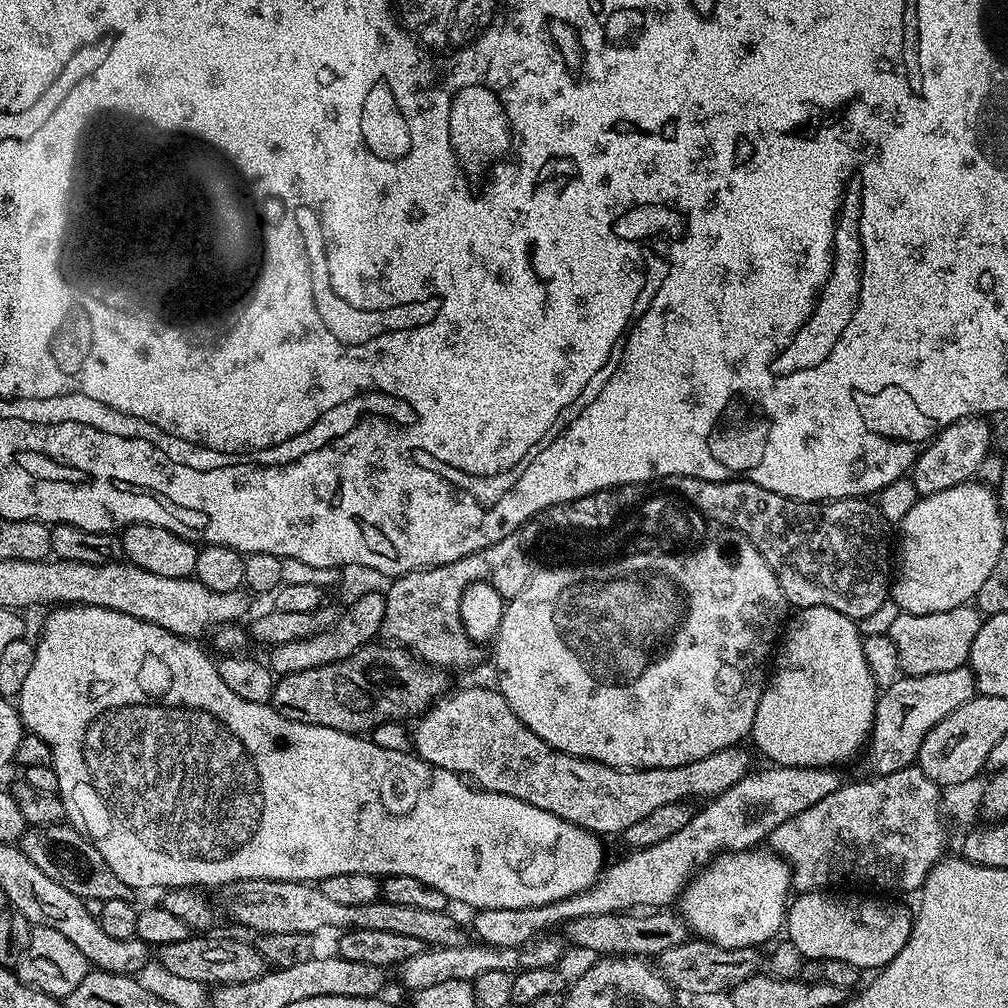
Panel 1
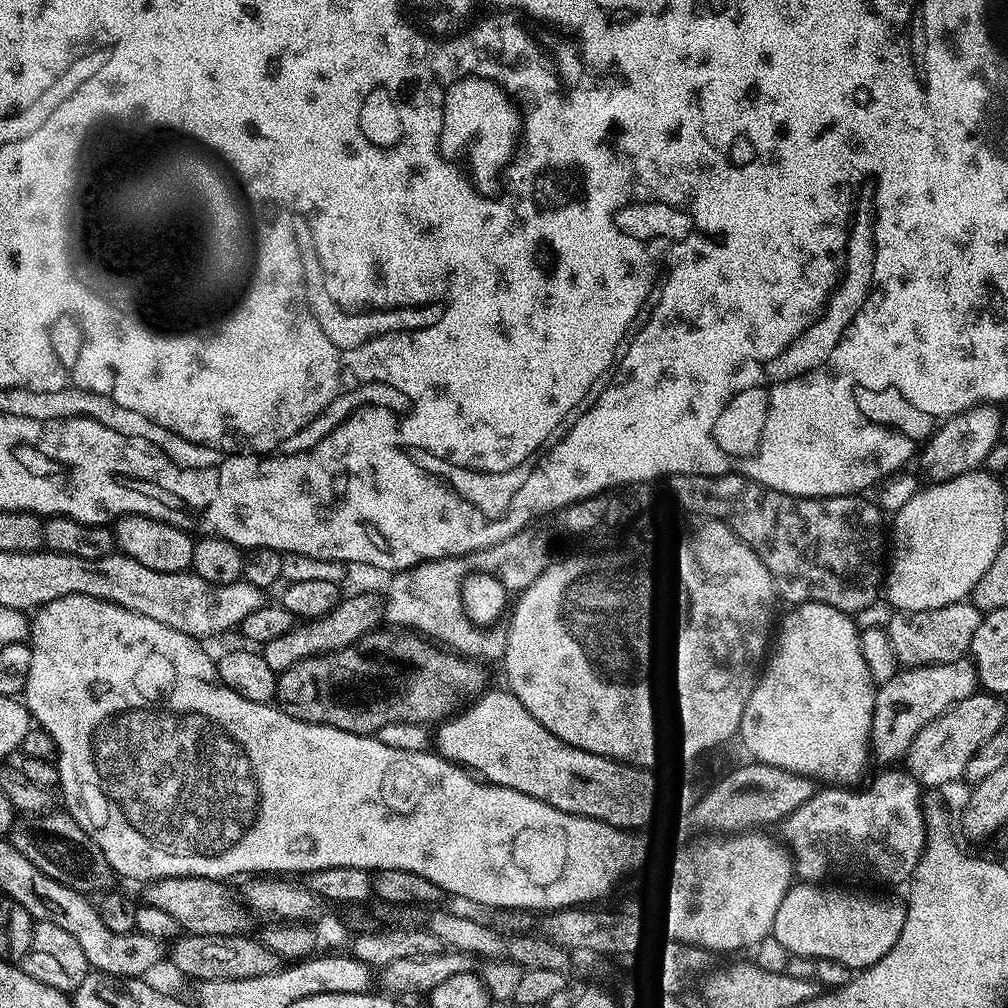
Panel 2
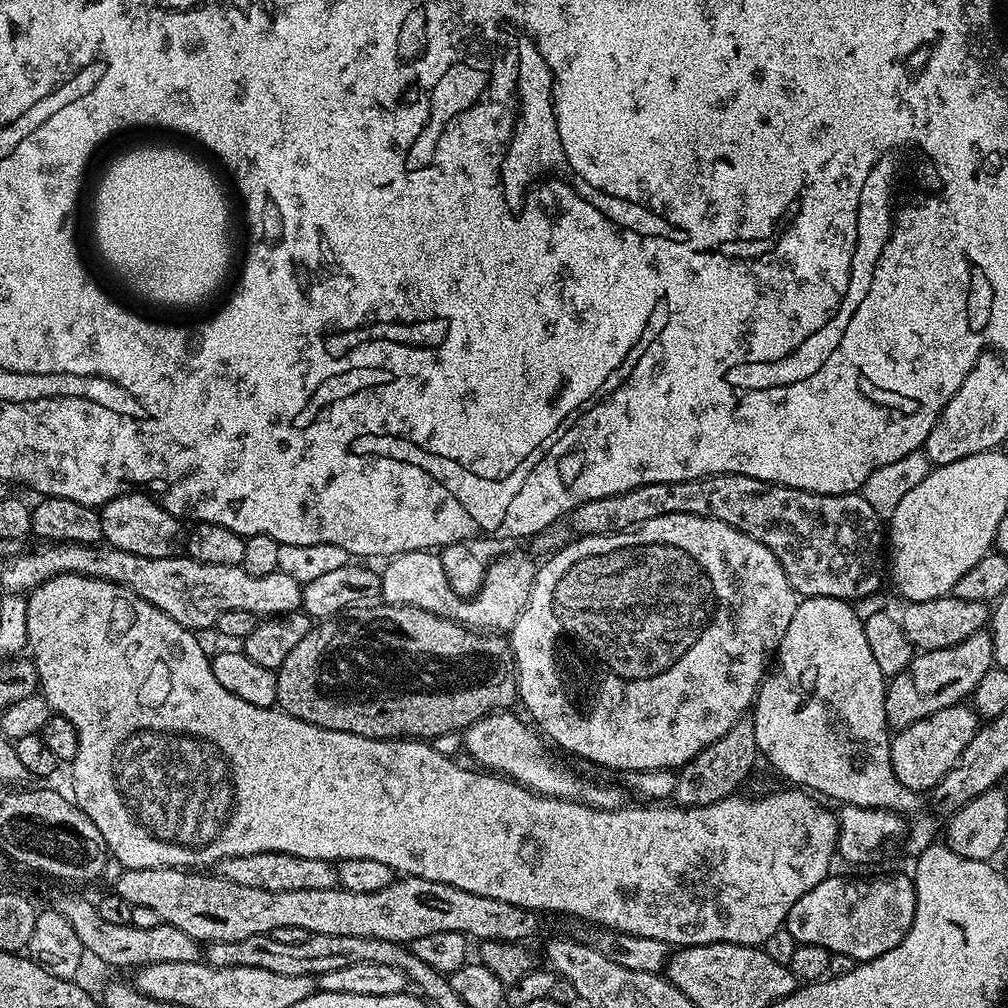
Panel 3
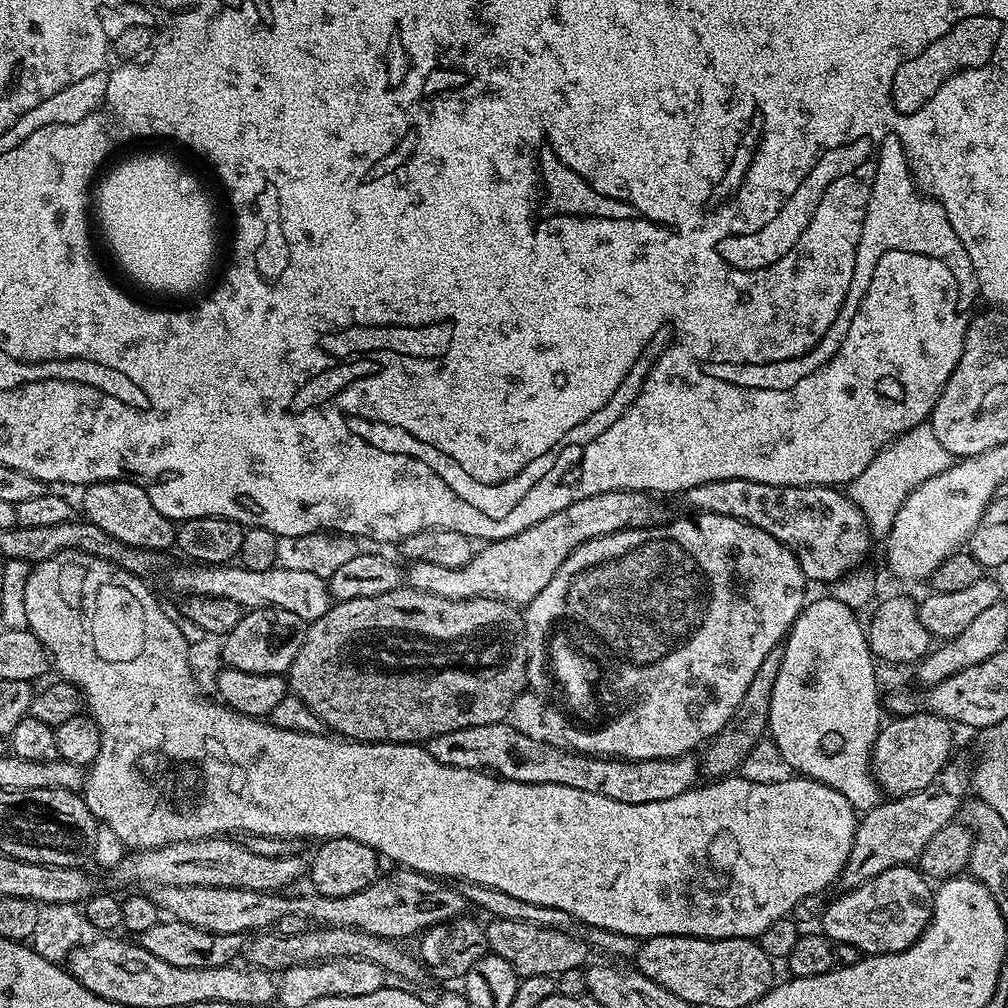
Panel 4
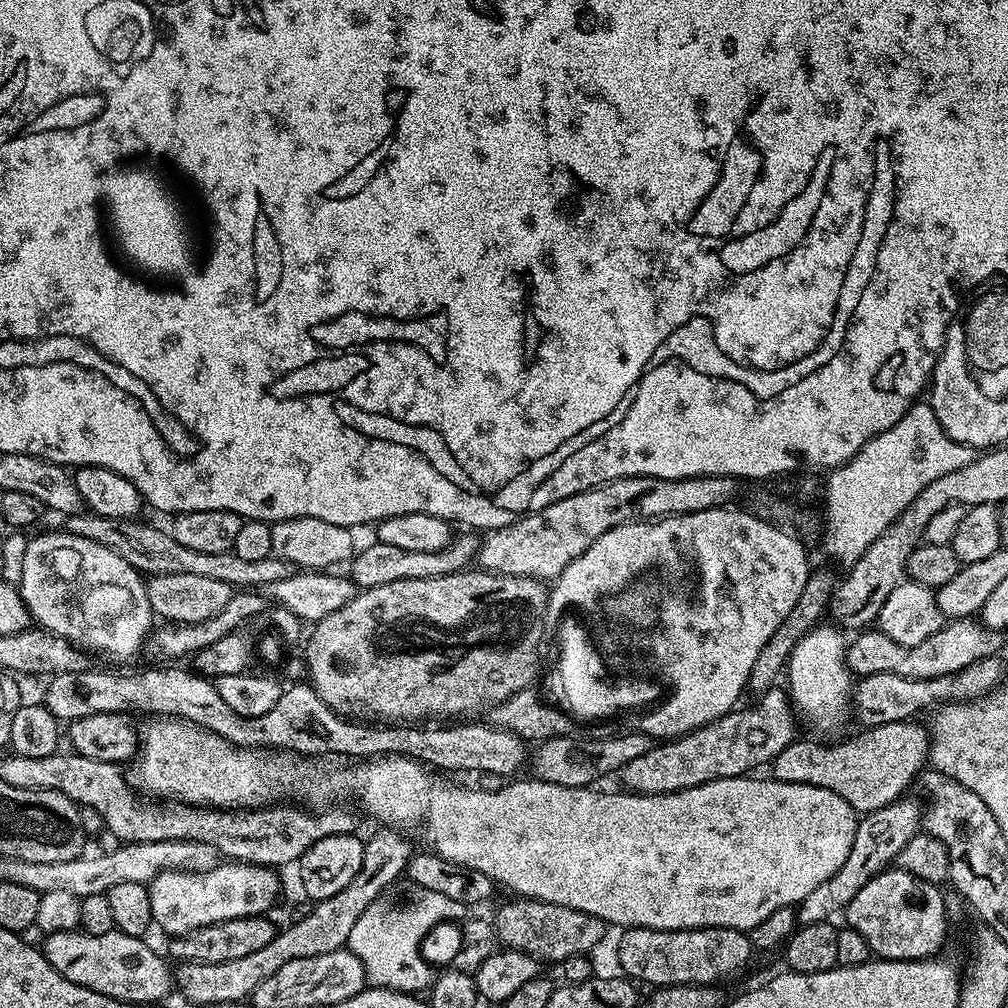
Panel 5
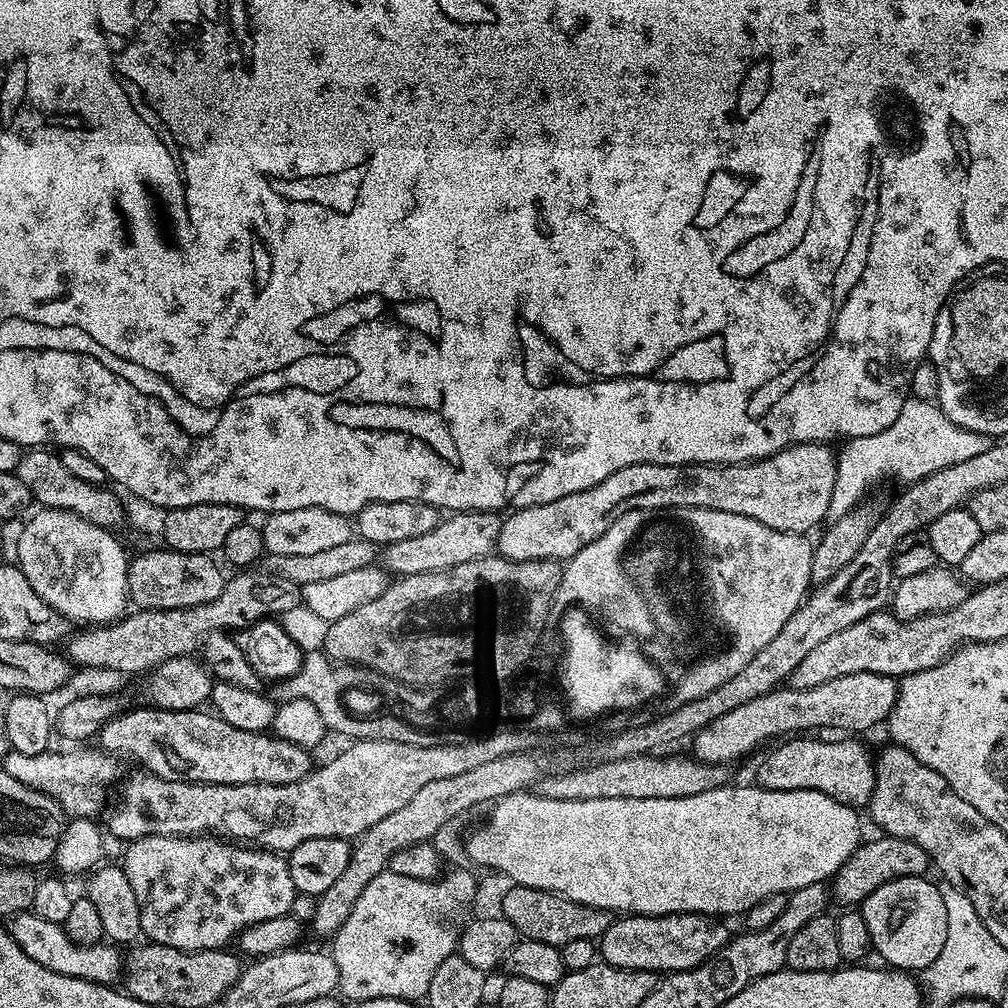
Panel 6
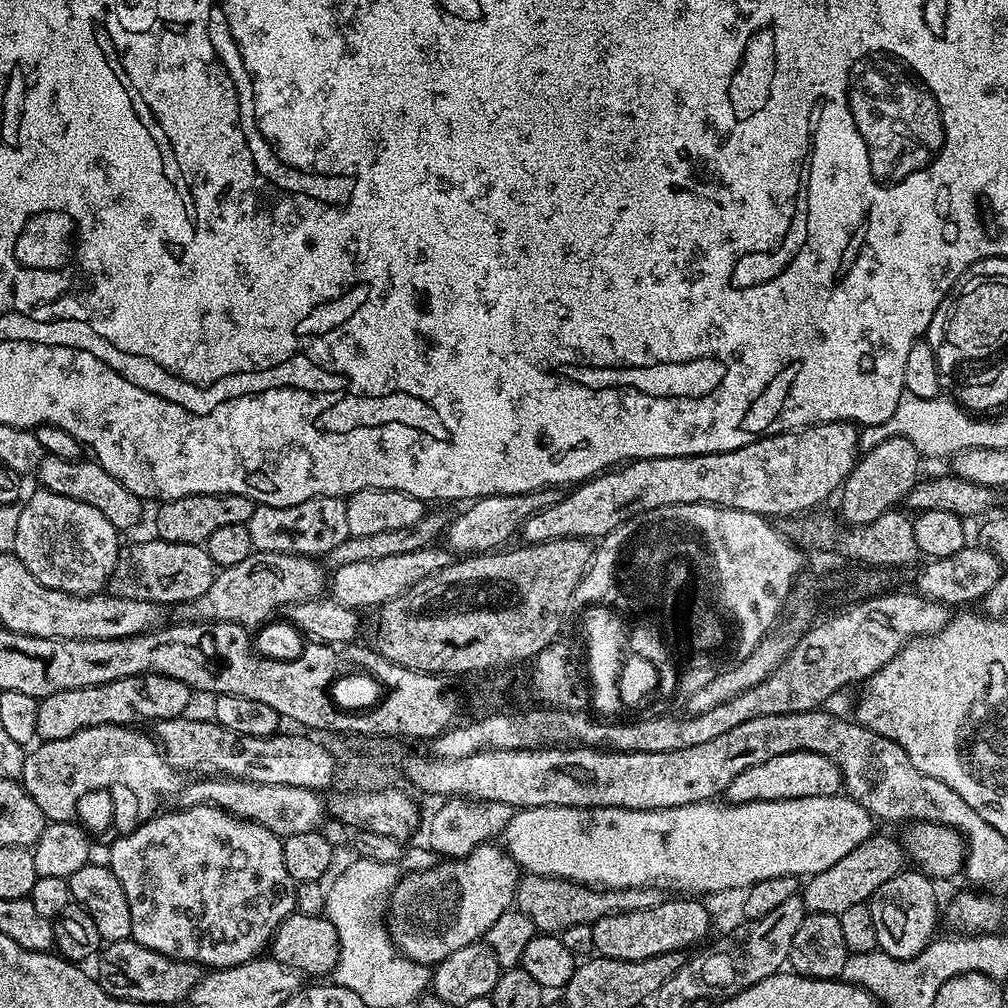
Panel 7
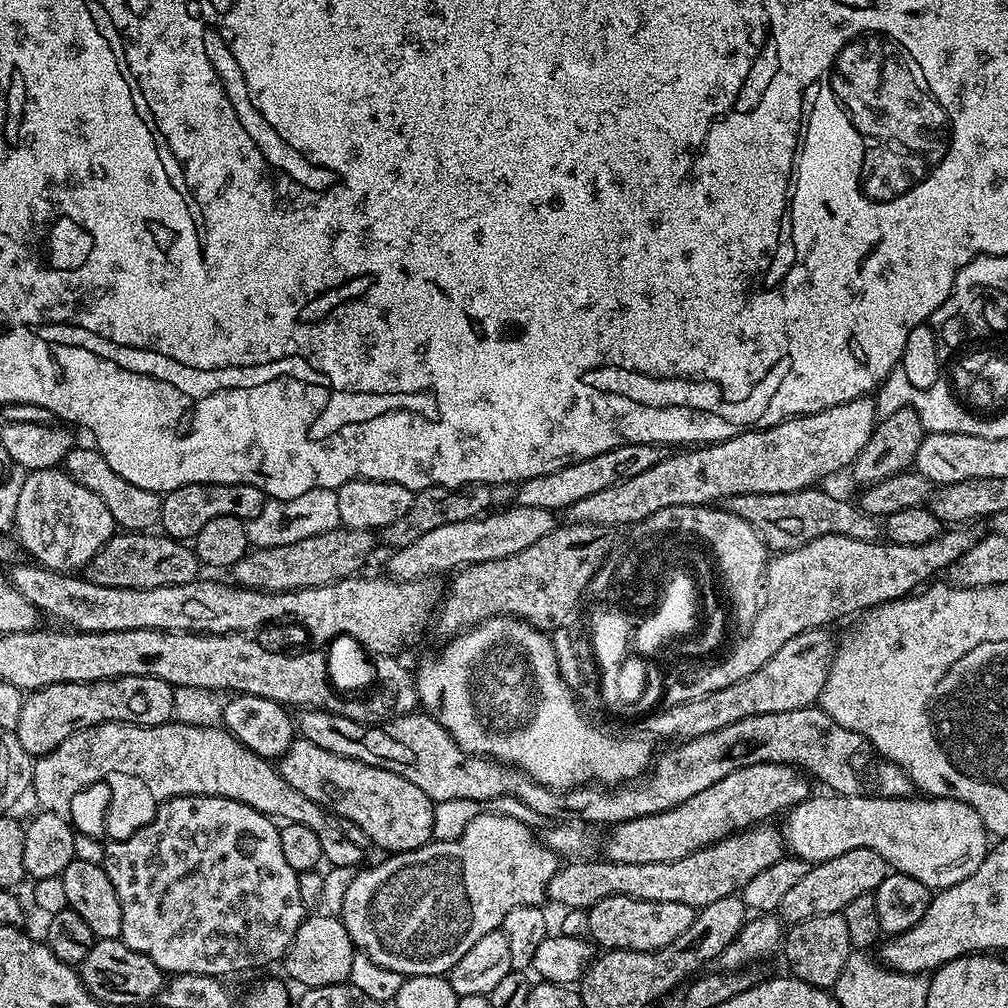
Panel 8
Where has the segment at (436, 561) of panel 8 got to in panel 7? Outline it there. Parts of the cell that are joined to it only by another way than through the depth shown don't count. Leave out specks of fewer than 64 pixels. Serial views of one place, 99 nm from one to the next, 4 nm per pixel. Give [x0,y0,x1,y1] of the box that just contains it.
[330,546,453,610]

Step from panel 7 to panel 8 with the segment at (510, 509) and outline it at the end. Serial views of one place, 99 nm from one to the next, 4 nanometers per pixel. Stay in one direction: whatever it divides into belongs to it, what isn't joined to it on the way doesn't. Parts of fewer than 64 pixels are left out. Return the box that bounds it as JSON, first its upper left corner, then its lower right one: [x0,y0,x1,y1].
[515,444,666,514]

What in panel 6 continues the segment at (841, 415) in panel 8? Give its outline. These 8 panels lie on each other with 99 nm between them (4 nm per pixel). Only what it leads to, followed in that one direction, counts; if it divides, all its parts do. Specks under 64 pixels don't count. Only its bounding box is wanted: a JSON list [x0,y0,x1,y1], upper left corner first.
[496,442,837,562]

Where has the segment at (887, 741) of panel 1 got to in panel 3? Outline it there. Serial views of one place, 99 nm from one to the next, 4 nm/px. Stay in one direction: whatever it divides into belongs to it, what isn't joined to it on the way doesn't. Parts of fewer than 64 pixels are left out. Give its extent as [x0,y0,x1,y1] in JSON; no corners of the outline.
[885,630,995,729]

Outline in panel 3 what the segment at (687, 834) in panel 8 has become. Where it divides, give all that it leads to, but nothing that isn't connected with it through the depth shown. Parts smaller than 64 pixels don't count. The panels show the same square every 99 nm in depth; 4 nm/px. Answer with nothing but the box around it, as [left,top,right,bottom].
[891,702,978,794]

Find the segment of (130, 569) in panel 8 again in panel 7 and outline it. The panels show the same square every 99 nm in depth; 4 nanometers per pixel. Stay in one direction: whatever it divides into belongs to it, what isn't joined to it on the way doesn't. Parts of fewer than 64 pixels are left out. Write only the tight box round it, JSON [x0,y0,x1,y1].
[107,538,218,606]

